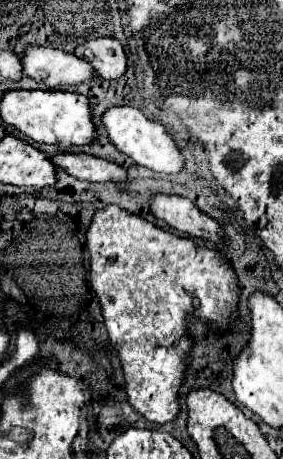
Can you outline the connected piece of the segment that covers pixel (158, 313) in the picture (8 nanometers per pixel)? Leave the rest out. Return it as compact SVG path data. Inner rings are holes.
M106 205L94 213L86 231L86 239L92 259L92 287L102 305L108 339L122 365L128 403L148 421L168 423L180 409L176 397L186 369L186 353L192 347L190 335L186 331L186 313L196 313L196 317L226 329L230 317L236 313L236 301L240 293L238 279L228 261L220 257L214 247L196 245L190 239L172 235L144 217L120 209L118 205Z

